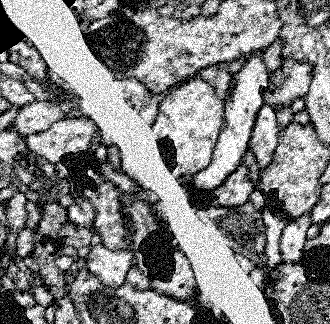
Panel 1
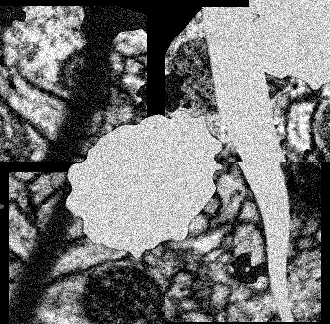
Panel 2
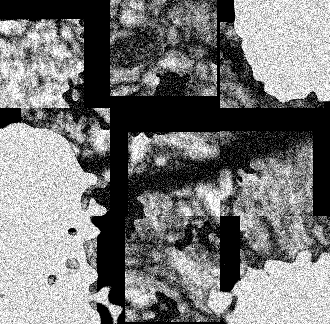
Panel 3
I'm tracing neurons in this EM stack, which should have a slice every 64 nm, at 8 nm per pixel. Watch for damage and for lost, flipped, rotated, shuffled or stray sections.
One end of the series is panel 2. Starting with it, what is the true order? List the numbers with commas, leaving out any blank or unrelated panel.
2, 1, 3

